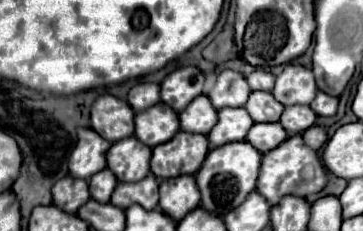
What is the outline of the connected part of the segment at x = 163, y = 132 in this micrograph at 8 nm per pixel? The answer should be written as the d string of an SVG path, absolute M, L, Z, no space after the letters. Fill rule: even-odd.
M163 101L135 115L135 137L147 143L149 147L165 143L177 131L179 131L179 117Z

